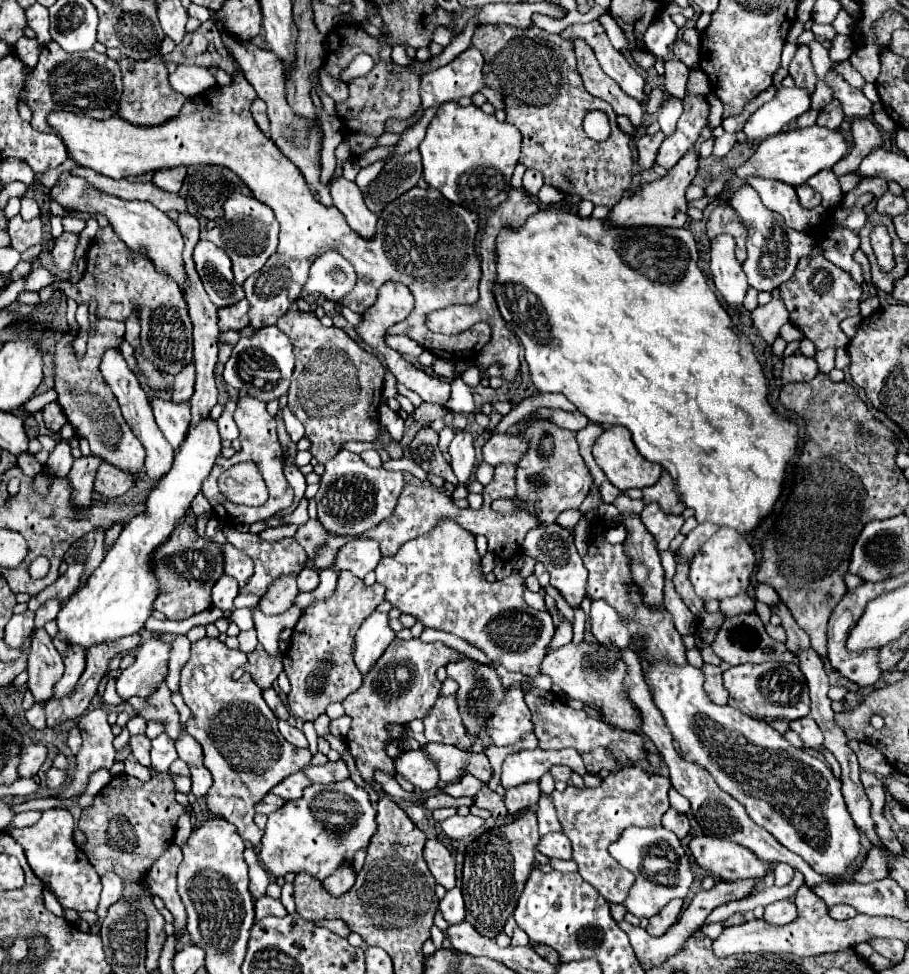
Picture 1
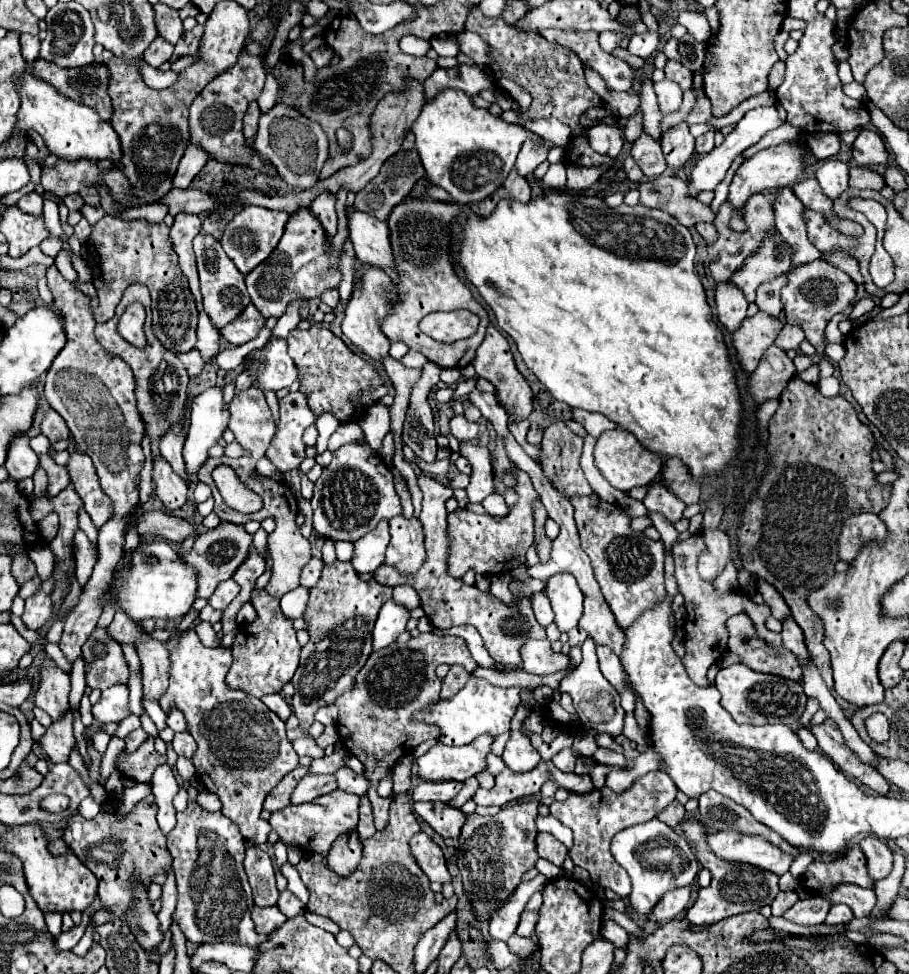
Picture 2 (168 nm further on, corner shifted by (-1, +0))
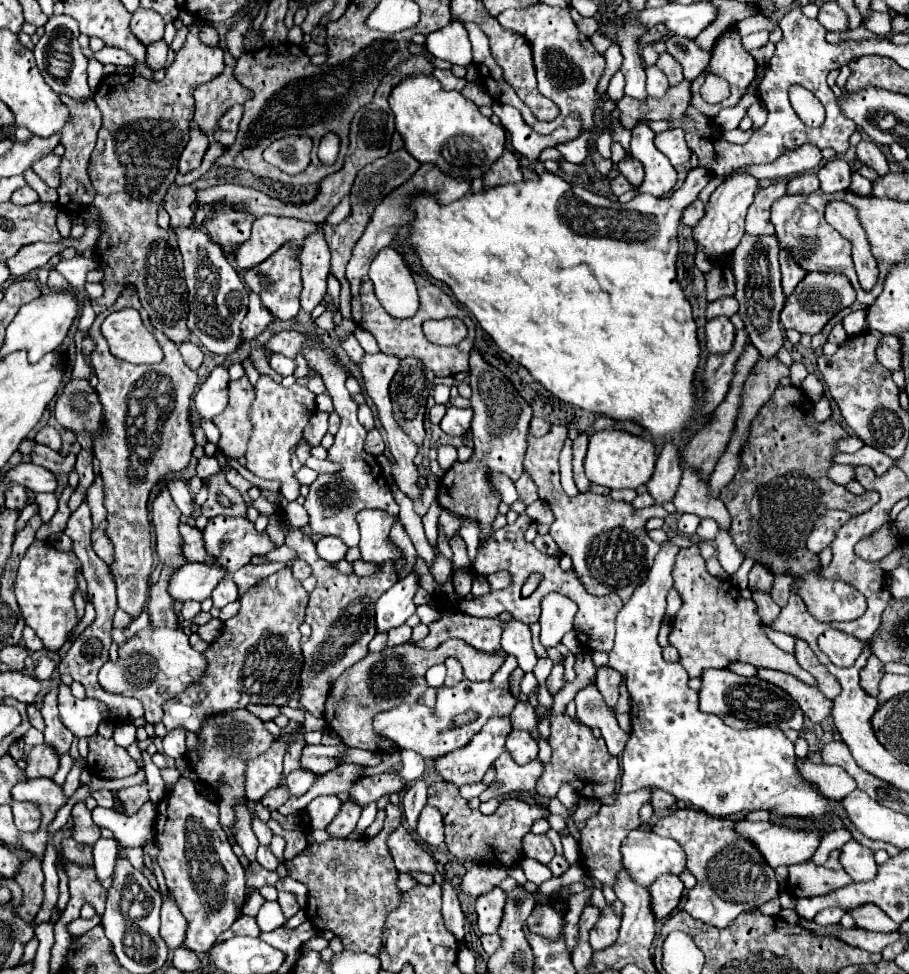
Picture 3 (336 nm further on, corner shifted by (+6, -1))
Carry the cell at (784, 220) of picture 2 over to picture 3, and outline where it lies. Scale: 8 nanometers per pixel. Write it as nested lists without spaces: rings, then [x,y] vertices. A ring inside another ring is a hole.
[[[780,246],[780,268],[782,268],[782,290],[788,296],[788,292],[792,292],[792,288],[796,288],[796,284],[806,276],[806,272],[804,268],[800,268],[800,264],[794,262],[794,258],[788,254],[784,246]]]

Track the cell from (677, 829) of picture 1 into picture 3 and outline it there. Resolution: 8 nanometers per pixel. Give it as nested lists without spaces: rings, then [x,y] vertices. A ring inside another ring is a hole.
[[[654,790],[654,794],[652,794],[654,812],[662,812],[664,814],[674,806],[674,802],[676,802],[676,798],[668,796],[668,792],[664,792],[664,790]]]

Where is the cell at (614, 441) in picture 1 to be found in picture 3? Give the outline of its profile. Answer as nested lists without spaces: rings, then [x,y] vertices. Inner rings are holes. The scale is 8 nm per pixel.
[[[600,430],[600,432],[590,434],[584,470],[586,470],[588,480],[594,484],[606,486],[610,490],[638,488],[646,484],[646,480],[652,476],[654,464],[656,464],[656,452],[650,440],[632,436],[628,432],[618,432],[618,430]]]

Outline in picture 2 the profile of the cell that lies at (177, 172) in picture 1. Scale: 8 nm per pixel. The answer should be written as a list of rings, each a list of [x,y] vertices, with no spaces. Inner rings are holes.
[[[189,145],[181,163],[179,163],[179,169],[175,173],[175,179],[173,179],[173,185],[179,187],[179,189],[187,189],[191,185],[191,181],[201,173],[201,169],[205,167],[205,163],[209,161],[209,155],[207,151],[203,151],[199,145]]]

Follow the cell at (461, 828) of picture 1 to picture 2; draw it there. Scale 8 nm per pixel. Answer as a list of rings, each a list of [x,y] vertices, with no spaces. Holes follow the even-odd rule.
[[[427,801],[427,803],[415,803],[415,813],[427,821],[443,839],[457,837],[465,817],[459,809],[453,809],[449,805],[443,805],[439,801]]]

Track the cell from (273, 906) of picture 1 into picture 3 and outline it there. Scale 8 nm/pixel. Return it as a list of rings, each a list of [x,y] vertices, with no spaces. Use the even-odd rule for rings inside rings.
[[[240,916],[232,928],[230,928],[232,936],[260,936],[260,928],[256,924],[256,918],[252,916]]]

